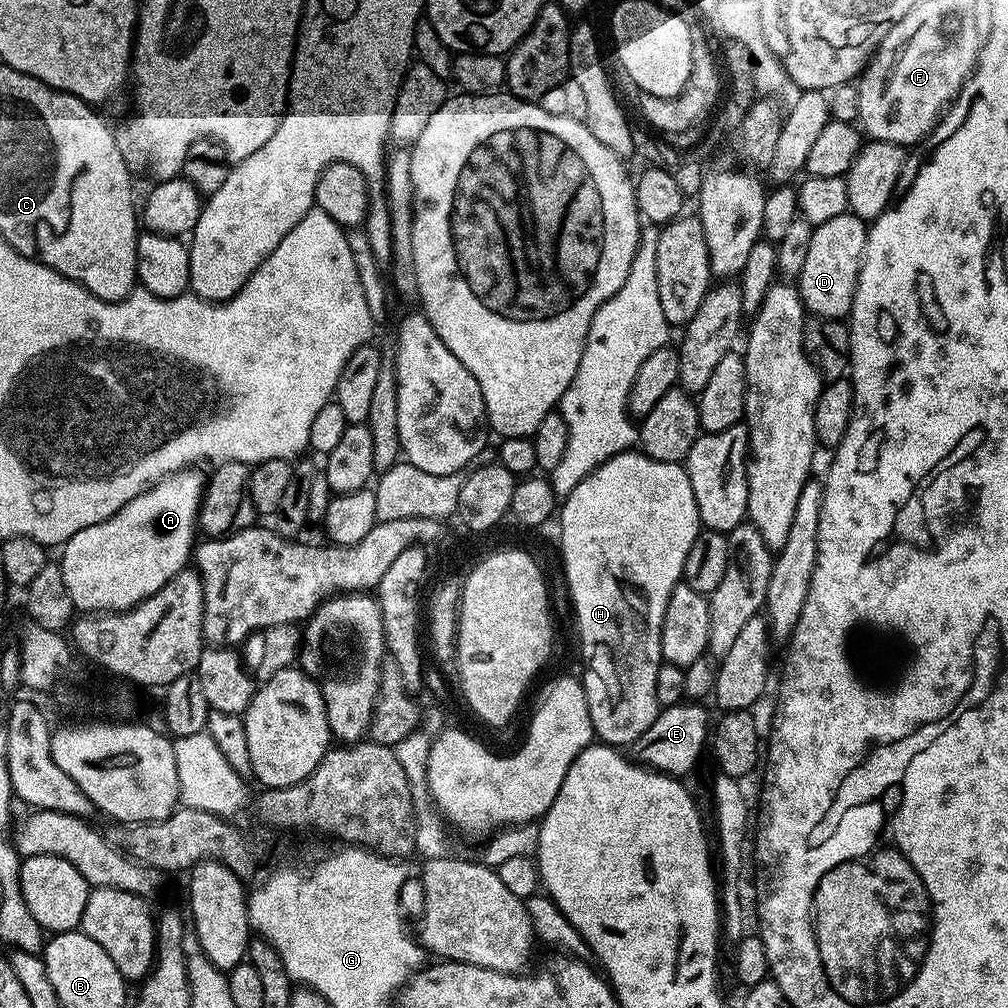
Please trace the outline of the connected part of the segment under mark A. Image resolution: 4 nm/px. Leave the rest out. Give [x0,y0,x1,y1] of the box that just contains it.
[58,470,205,614]

